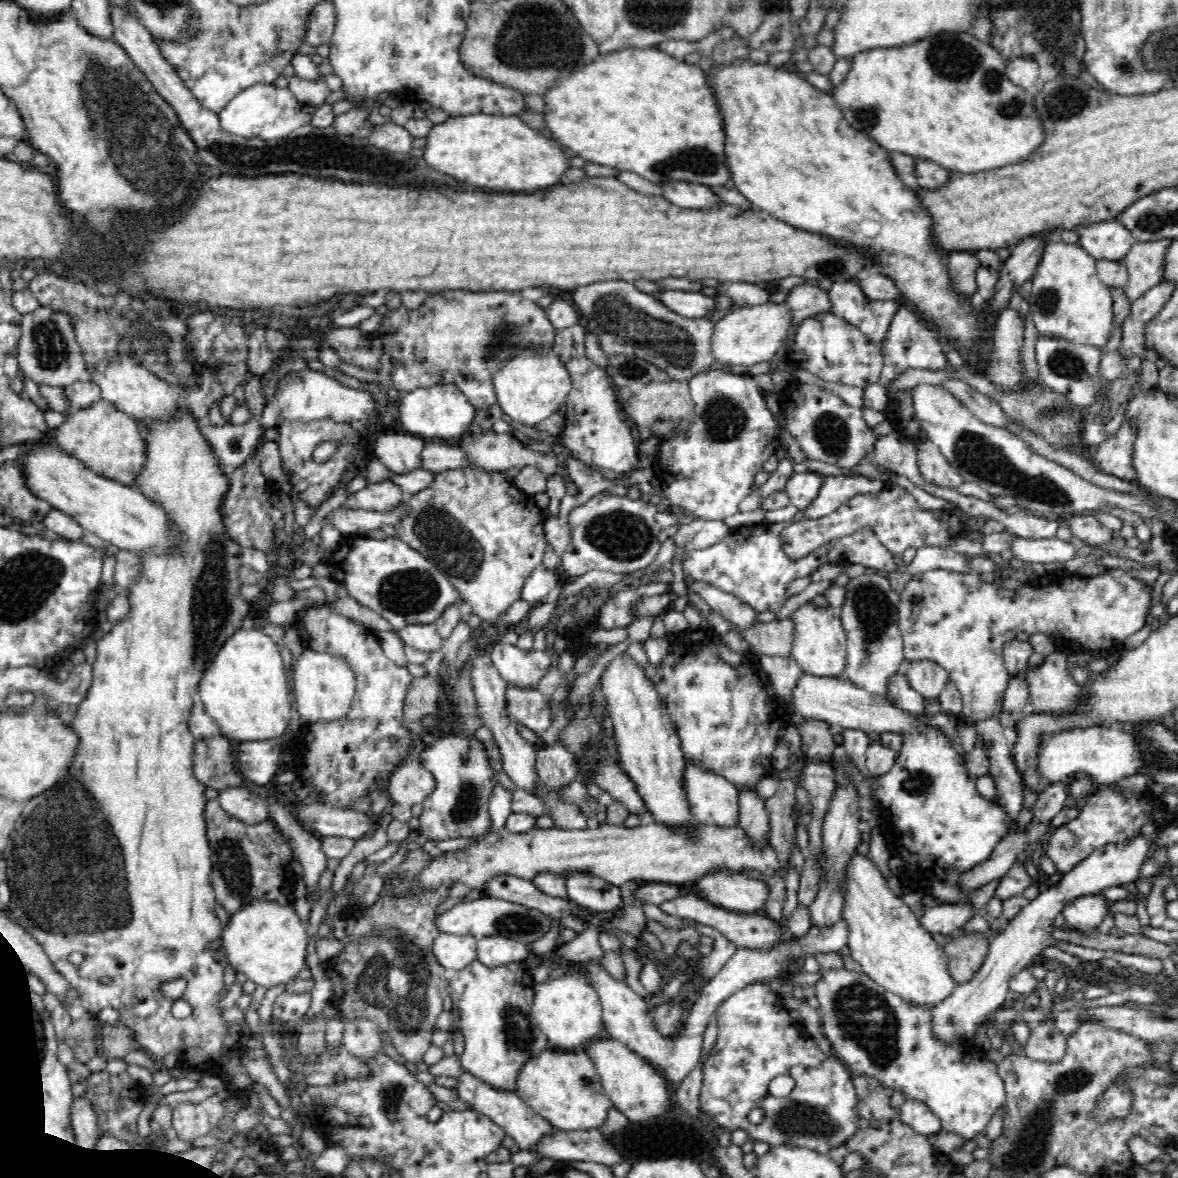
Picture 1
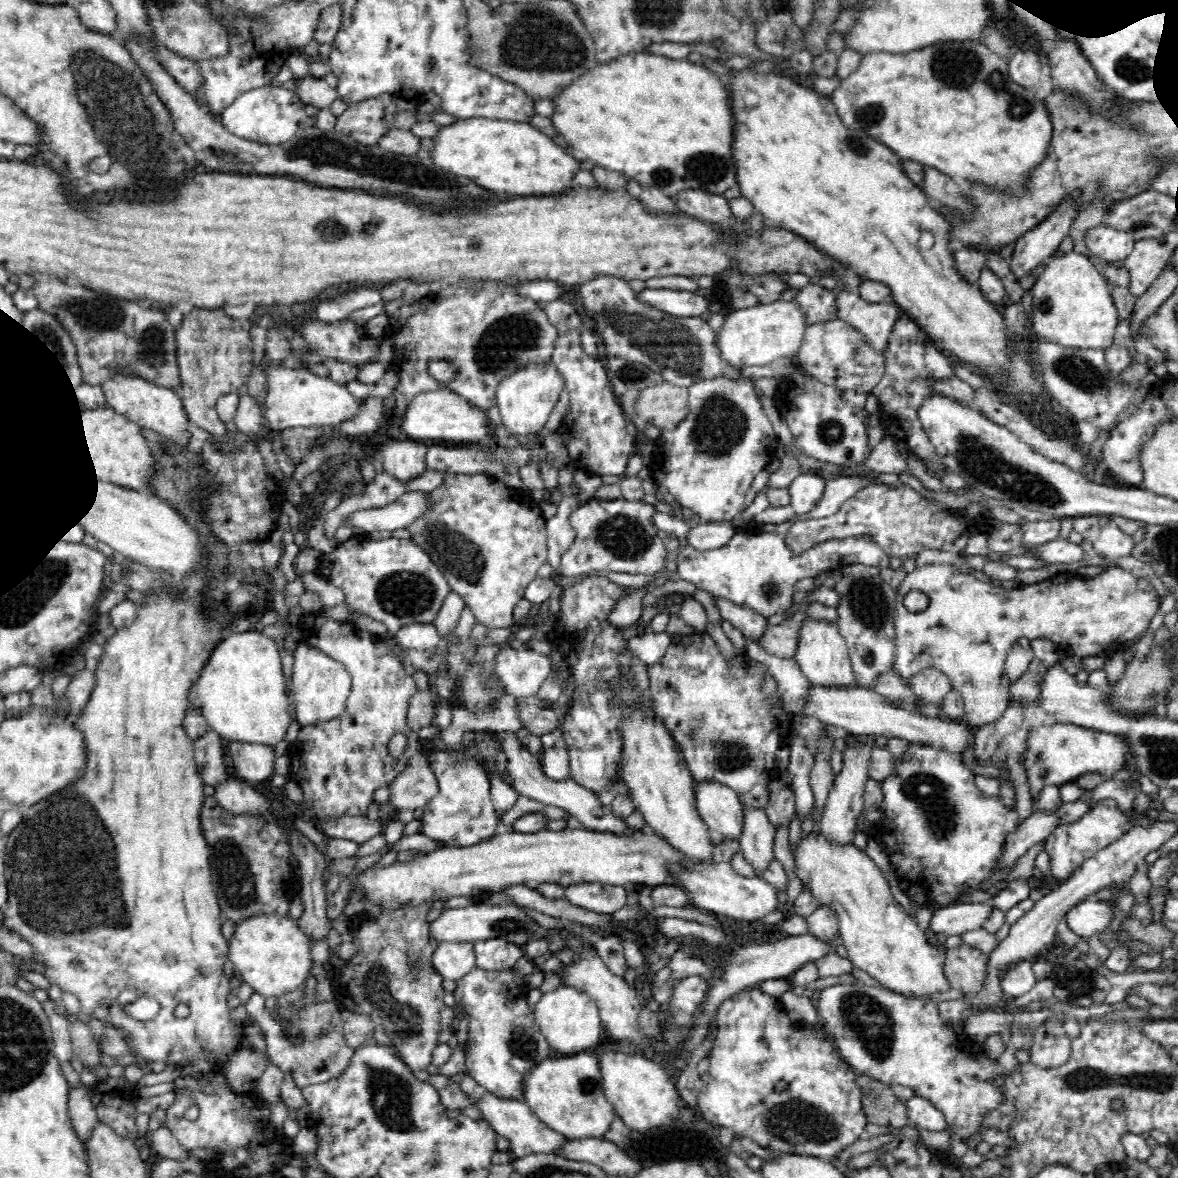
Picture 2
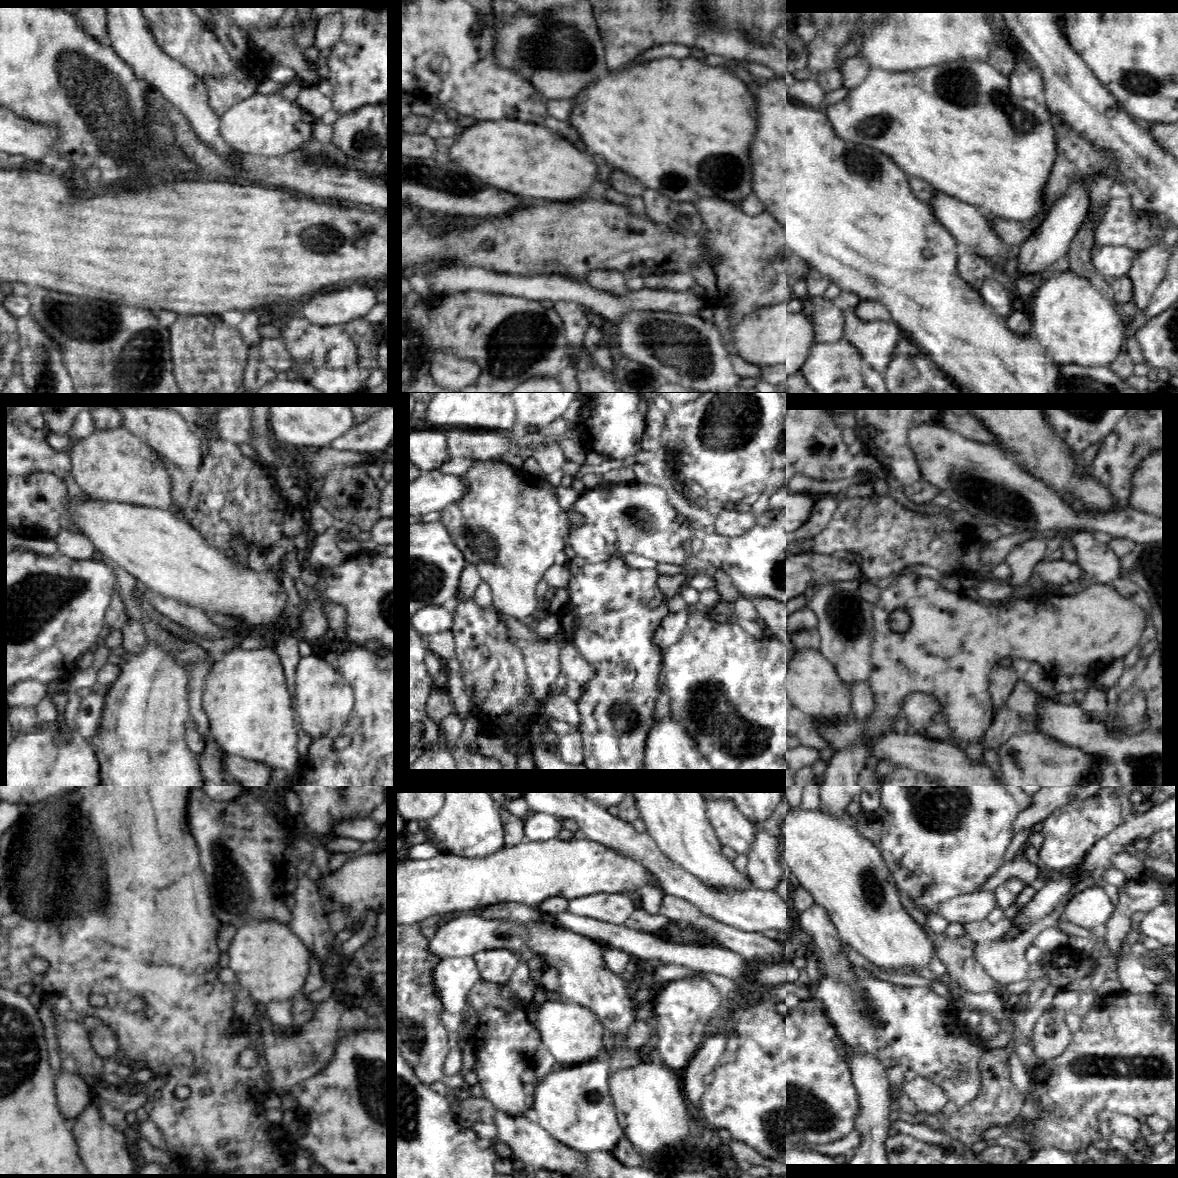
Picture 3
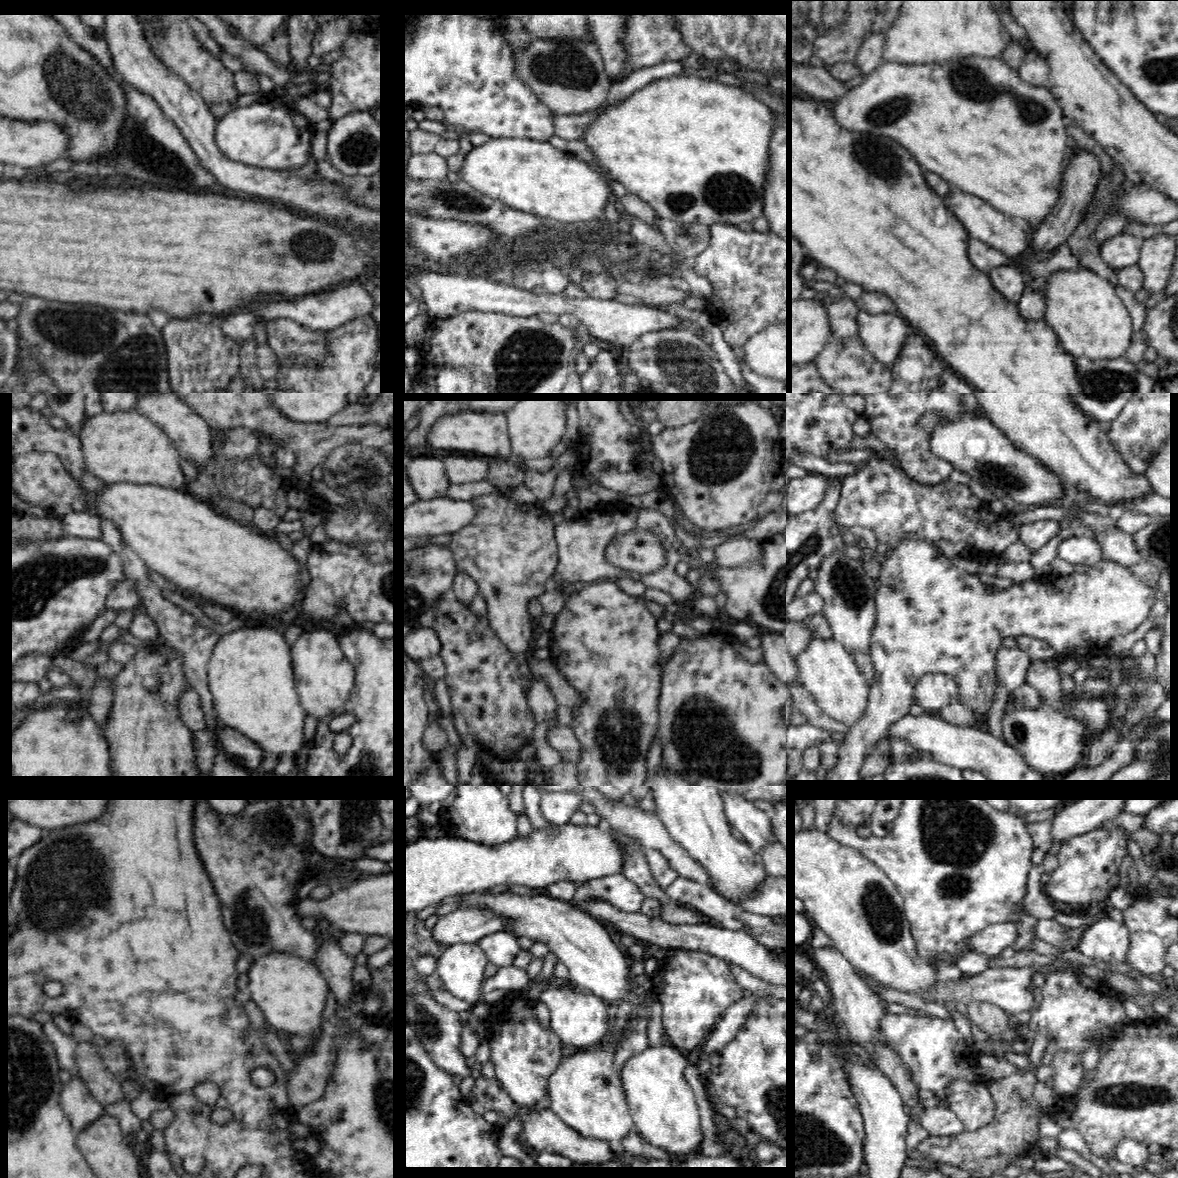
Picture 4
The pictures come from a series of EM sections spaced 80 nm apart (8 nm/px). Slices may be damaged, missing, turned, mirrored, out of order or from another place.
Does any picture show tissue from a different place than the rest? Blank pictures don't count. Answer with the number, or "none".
none

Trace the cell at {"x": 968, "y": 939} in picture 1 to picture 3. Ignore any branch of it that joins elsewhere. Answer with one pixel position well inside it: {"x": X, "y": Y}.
{"x": 957, "y": 953}

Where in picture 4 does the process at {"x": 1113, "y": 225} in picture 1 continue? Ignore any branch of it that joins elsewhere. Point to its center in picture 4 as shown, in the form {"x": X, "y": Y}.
{"x": 1124, "y": 251}

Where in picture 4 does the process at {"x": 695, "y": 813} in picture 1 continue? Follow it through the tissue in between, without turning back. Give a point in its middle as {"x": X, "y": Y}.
{"x": 741, "y": 814}

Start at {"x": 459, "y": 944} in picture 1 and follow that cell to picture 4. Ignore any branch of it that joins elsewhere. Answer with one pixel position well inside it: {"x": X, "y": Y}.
{"x": 461, "y": 970}

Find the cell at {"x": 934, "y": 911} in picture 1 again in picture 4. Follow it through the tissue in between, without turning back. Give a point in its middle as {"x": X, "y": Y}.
{"x": 990, "y": 940}

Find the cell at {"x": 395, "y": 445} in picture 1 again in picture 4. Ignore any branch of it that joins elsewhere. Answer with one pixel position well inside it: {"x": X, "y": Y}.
{"x": 428, "y": 475}

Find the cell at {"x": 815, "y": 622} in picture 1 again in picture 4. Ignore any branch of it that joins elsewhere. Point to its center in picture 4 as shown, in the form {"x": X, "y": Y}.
{"x": 826, "y": 669}

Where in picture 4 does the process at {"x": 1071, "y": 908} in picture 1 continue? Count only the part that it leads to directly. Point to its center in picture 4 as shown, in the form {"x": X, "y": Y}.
{"x": 1107, "y": 940}

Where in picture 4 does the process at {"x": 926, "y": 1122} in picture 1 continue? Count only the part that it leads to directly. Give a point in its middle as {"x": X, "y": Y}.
{"x": 939, "y": 1121}

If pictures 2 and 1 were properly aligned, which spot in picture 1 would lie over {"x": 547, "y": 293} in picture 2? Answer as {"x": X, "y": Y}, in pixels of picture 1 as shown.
{"x": 547, "y": 293}

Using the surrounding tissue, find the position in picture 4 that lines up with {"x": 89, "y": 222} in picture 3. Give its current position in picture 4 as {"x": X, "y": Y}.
{"x": 82, "y": 229}

